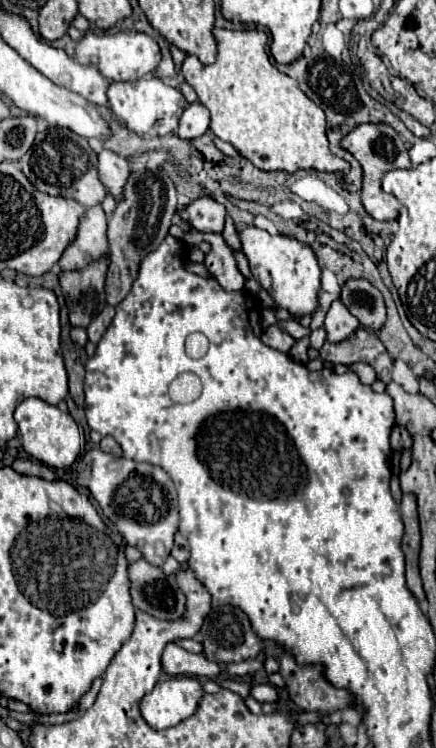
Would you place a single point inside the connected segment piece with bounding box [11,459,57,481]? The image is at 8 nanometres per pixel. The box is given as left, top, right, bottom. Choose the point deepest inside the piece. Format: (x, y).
(24, 466)

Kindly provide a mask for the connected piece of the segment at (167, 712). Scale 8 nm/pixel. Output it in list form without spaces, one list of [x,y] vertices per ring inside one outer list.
[[[169,677],[155,685],[141,701],[141,715],[153,729],[169,729],[179,721],[191,717],[199,699],[203,697],[203,687],[195,677]]]

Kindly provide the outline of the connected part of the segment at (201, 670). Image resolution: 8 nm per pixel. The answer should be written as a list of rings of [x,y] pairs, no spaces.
[[[167,643],[161,657],[163,671],[167,675],[197,675],[197,677],[217,677],[219,665],[207,661],[203,655],[189,653],[175,643]]]

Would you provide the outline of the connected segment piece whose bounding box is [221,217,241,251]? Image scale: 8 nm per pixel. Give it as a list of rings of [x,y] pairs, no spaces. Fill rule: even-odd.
[[[227,217],[225,219],[225,229],[223,229],[223,239],[225,239],[225,243],[231,247],[231,249],[235,249],[235,251],[239,251],[241,249],[241,243],[239,243],[239,235],[237,235],[237,229],[235,229],[235,225],[233,225],[233,219],[231,217]]]

